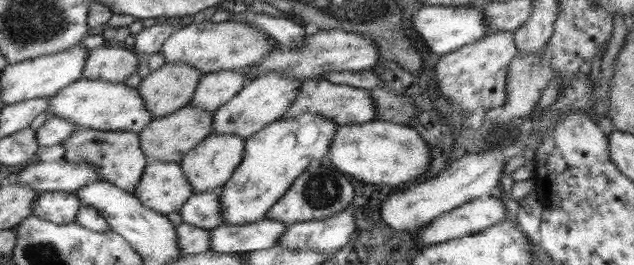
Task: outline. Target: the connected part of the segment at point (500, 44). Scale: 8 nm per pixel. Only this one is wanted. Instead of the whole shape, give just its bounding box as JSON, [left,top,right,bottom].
[435,31,517,115]

